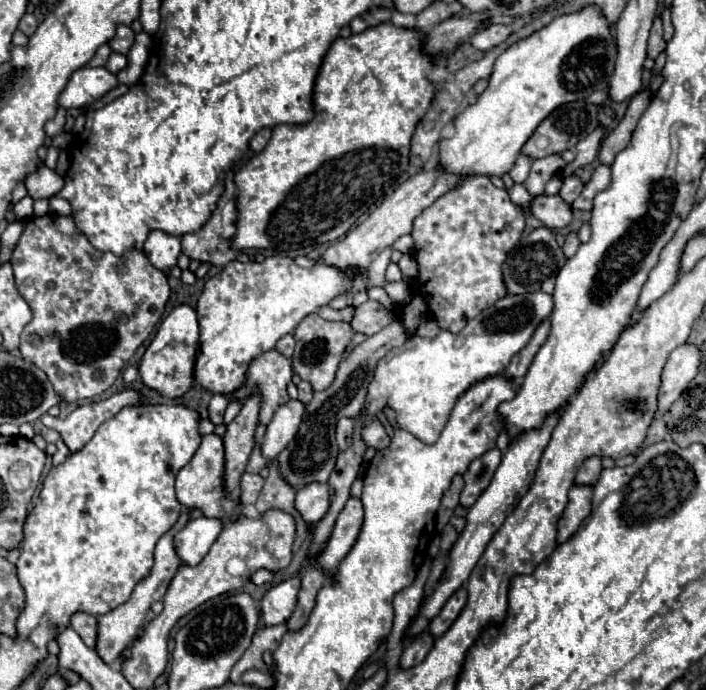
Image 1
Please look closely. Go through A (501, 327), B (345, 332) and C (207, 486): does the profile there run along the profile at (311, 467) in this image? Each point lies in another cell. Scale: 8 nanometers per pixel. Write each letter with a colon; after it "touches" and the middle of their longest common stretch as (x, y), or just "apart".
A: touches (375, 369)
B: touches (333, 379)
C: apart

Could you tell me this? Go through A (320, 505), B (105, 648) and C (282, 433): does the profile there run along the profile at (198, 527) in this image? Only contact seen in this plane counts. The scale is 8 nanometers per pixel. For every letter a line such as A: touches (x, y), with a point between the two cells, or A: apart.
A: apart
B: touches (174, 544)
C: apart

